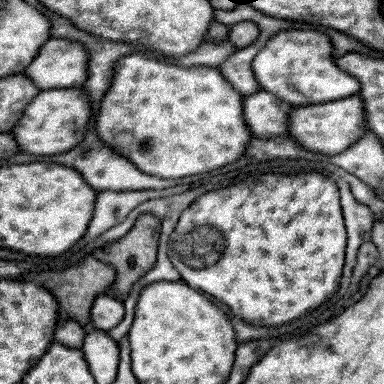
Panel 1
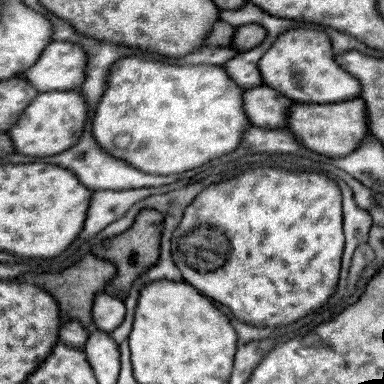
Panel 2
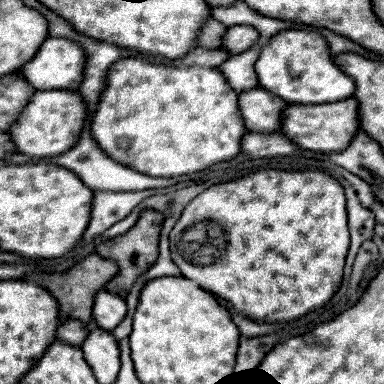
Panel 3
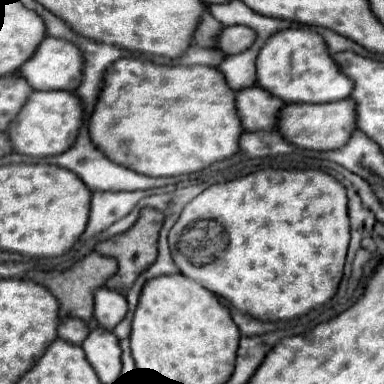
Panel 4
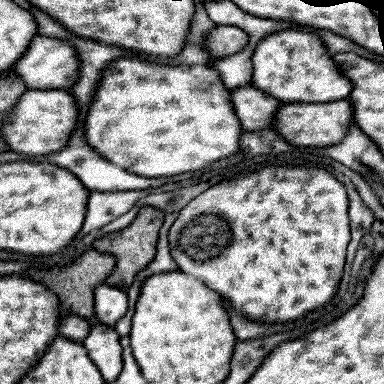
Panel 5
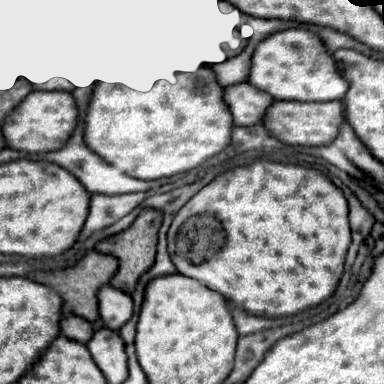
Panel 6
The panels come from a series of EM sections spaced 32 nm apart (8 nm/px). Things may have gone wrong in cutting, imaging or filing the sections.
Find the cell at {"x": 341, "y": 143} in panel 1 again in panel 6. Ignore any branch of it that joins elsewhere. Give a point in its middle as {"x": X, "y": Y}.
{"x": 296, "y": 124}

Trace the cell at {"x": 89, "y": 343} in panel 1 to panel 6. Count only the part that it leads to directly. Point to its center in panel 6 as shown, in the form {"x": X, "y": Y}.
{"x": 107, "y": 349}

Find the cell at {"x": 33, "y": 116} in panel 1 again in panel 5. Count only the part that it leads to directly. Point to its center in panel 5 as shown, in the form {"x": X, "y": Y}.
{"x": 44, "y": 121}

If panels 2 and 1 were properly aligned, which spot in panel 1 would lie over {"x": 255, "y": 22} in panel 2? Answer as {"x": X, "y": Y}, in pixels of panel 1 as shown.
{"x": 246, "y": 20}

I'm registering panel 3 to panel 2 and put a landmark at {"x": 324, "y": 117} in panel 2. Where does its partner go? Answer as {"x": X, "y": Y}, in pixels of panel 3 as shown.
{"x": 320, "y": 117}

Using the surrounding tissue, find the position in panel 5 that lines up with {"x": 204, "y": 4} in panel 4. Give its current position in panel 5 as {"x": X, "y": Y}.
{"x": 200, "y": 4}

